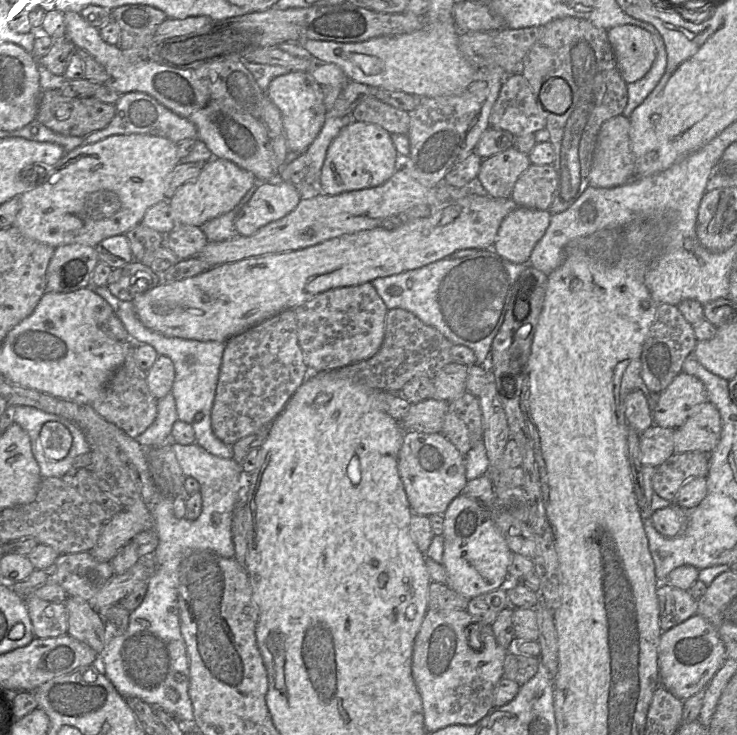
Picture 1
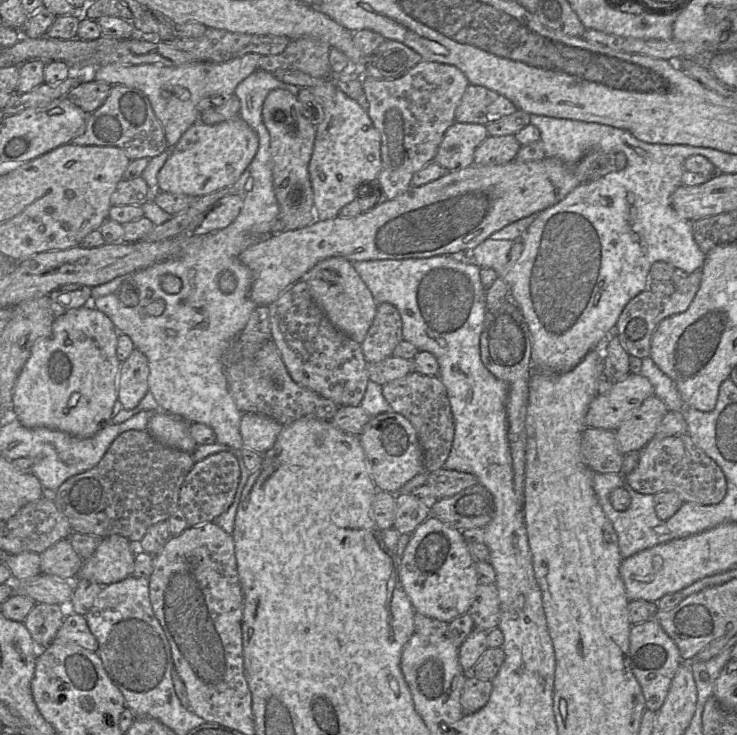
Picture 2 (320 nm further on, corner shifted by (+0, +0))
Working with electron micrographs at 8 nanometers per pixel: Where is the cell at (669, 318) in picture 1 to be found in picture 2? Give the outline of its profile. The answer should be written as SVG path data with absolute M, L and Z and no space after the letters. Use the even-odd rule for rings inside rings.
M702 268L688 275L688 280L683 287L675 290L670 296L662 296L646 289L635 296L623 309L615 328L625 351L639 359L650 357L651 339L658 324L667 317L685 312L692 303L699 290L702 277Z

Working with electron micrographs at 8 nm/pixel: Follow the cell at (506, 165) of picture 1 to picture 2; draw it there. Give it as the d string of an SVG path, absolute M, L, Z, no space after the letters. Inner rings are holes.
M515 135L490 136L476 148L474 164L503 165L515 160L521 145Z

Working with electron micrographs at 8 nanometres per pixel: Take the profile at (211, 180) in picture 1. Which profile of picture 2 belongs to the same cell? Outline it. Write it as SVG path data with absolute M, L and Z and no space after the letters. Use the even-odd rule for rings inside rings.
M240 117L214 125L198 121L171 148L157 180L162 192L199 198L231 188L254 159L259 147L257 133Z

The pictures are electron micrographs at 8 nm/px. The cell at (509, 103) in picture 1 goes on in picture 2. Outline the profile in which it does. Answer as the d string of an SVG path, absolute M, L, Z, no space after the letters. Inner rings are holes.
M469 85L456 110L455 121L486 125L517 111L506 97L483 86Z

